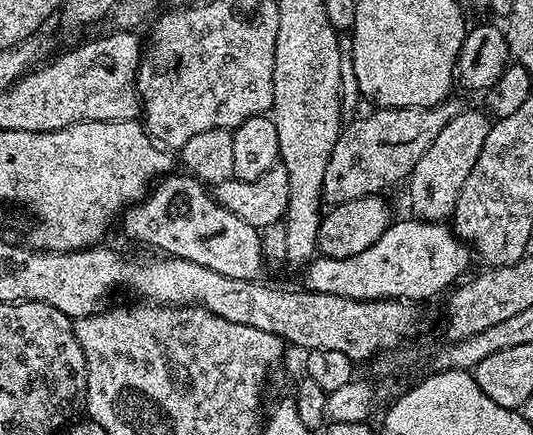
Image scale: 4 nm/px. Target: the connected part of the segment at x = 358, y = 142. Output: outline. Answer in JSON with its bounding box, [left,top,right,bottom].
[321,97,463,204]

